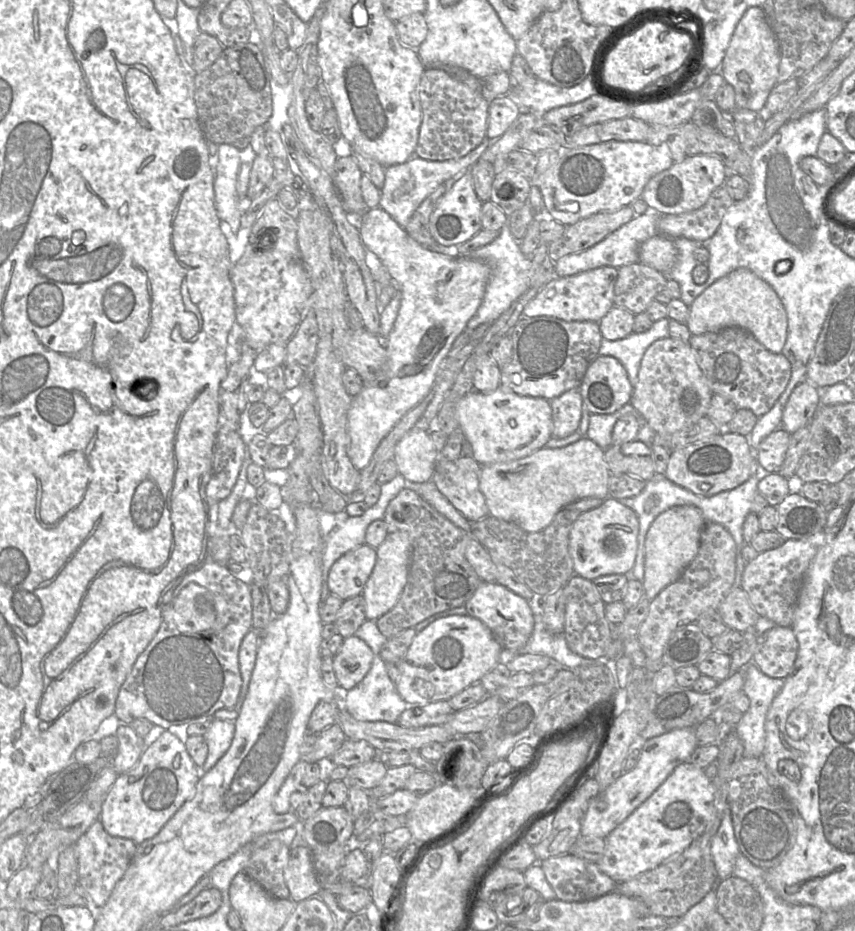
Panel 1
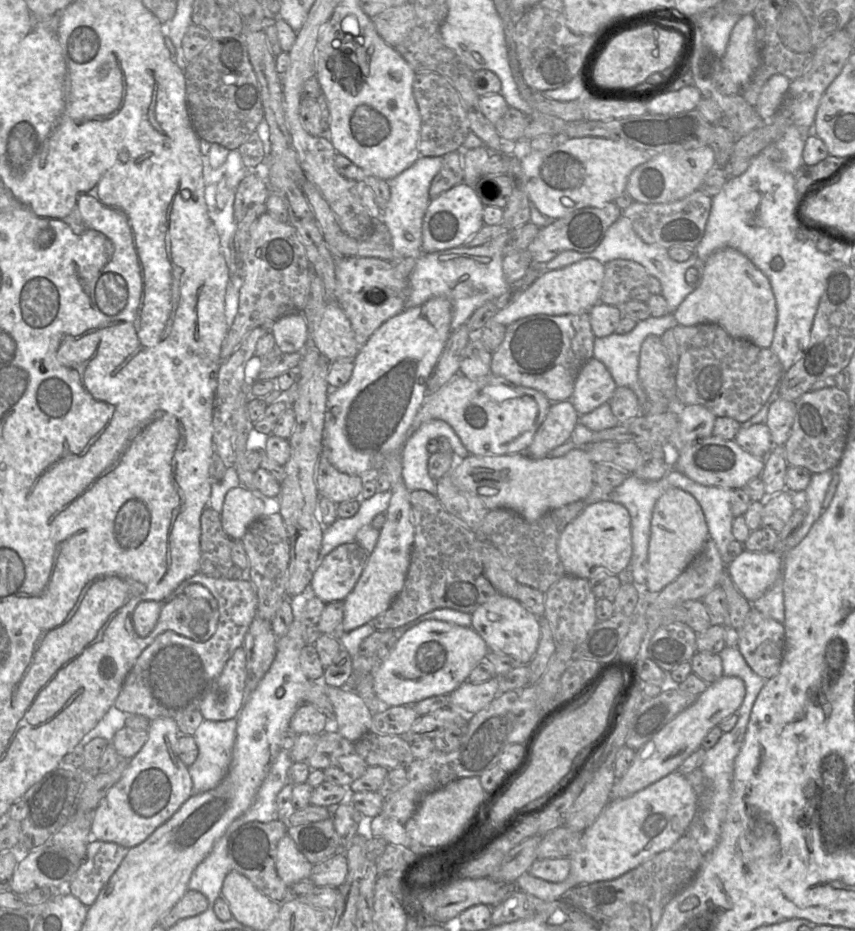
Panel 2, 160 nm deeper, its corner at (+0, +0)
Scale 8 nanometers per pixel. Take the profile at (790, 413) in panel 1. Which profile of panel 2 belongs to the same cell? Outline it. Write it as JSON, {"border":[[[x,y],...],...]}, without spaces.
{"border":[[[778,398],[768,410],[765,424],[770,430],[773,446],[784,445],[794,423],[796,405],[793,401]]]}

